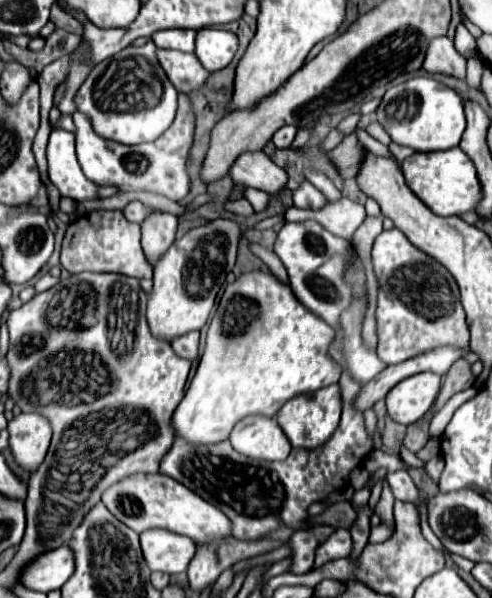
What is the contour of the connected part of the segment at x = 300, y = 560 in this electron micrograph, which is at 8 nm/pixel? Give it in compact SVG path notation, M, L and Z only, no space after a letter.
M313 526L307 530L297 530L287 542L293 548L293 572L309 572L313 568L313 558L319 542L327 540L327 536L335 528L329 526Z

